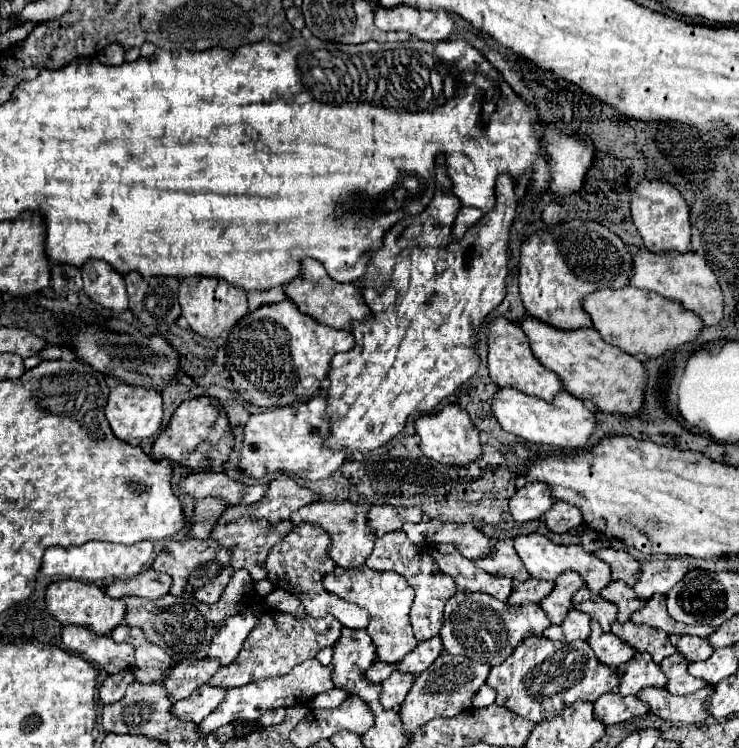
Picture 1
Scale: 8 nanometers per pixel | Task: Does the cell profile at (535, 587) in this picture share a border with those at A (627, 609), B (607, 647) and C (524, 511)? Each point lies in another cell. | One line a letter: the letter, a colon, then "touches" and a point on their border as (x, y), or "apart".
A: apart
B: apart
C: apart

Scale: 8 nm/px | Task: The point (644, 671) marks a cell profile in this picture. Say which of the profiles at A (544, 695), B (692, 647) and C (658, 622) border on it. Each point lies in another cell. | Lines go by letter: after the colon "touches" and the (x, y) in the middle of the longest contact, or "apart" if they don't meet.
A: touches (620, 678)
B: apart
C: apart

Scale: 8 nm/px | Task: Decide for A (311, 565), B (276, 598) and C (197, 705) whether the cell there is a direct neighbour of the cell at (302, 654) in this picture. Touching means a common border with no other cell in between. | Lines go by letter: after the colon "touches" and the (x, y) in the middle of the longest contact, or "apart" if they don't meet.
A: touches (326, 615)
B: touches (289, 614)
C: touches (217, 685)

